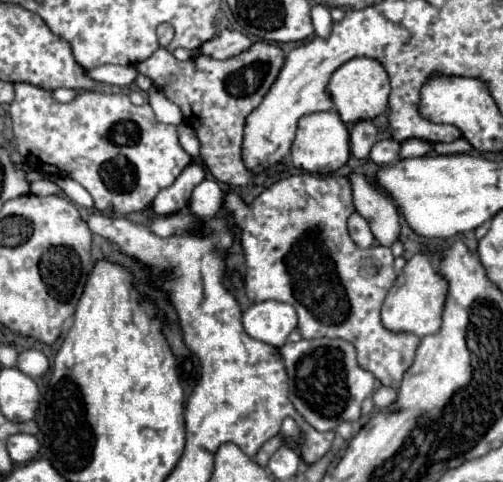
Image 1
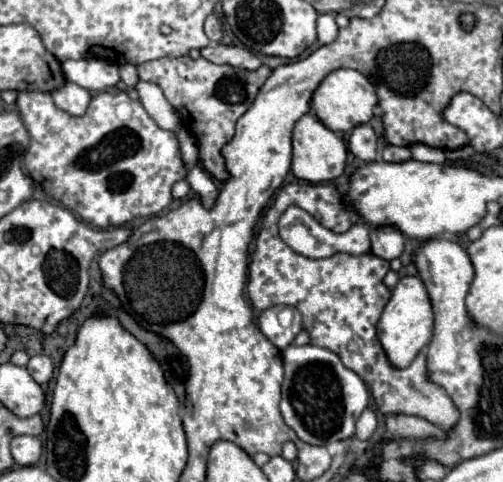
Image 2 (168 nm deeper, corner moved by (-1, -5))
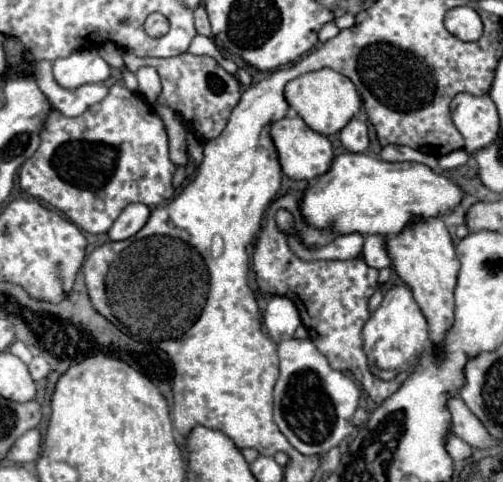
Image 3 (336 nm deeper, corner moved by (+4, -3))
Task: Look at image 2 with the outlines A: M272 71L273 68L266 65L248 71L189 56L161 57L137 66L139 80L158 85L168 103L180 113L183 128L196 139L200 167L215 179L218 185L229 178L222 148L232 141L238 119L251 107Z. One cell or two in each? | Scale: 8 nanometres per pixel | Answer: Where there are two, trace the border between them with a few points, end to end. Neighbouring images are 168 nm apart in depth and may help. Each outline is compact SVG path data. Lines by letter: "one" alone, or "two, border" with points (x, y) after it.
A: one

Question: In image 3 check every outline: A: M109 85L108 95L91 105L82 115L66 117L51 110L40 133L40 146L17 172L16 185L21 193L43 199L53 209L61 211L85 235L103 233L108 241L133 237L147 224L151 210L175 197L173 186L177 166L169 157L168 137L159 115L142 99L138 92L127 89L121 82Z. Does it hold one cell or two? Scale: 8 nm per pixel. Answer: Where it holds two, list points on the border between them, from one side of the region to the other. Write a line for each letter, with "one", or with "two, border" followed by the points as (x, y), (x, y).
A: two, border (152, 209), (143, 202), (131, 202), (118, 215), (106, 235)

